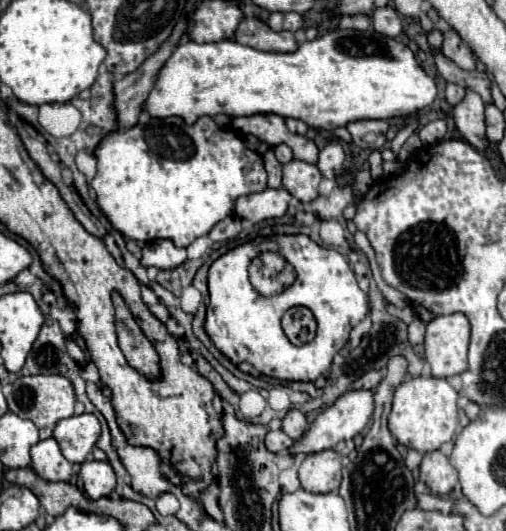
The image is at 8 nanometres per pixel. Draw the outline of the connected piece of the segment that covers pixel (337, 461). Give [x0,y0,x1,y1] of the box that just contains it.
[299,450,341,494]

